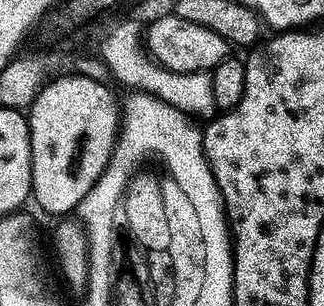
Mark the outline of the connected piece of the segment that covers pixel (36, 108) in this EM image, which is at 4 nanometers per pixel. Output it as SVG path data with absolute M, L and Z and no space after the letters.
M62 77L40 92L28 111L32 140L33 201L46 214L70 216L104 176L120 137L120 102L102 82Z

